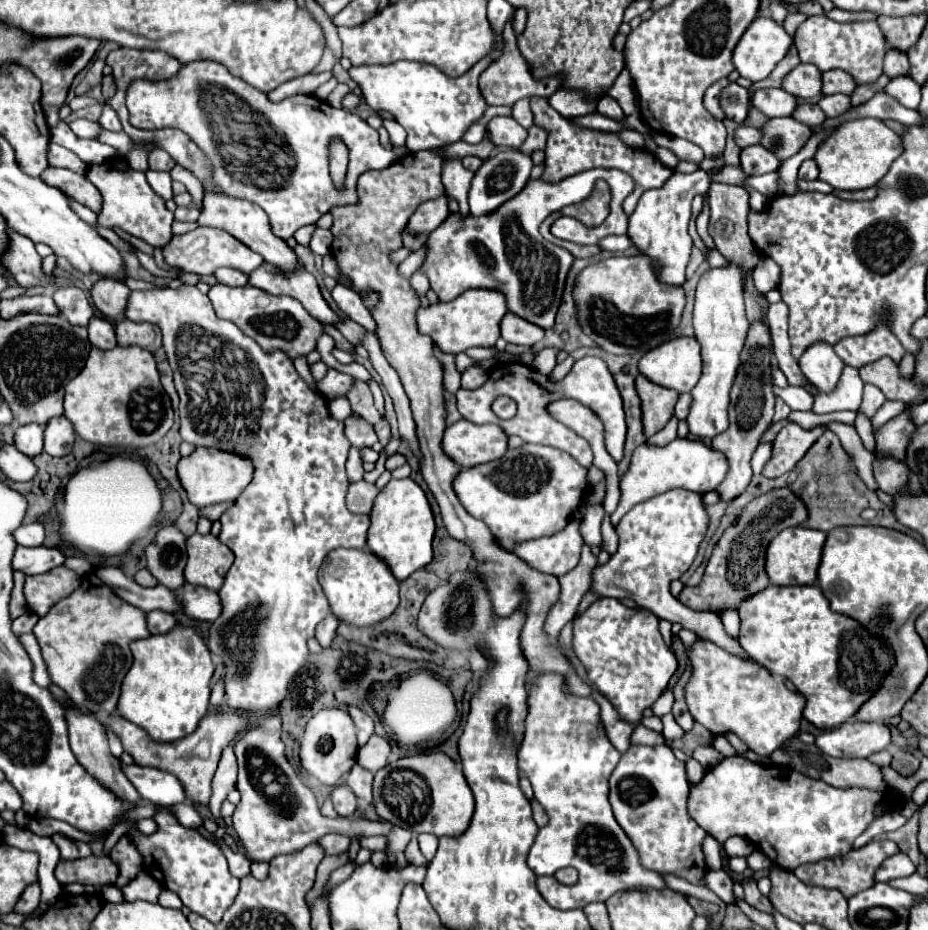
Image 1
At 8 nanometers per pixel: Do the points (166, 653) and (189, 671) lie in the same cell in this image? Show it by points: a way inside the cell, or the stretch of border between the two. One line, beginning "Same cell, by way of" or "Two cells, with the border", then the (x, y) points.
Same cell, by way of (171, 652)

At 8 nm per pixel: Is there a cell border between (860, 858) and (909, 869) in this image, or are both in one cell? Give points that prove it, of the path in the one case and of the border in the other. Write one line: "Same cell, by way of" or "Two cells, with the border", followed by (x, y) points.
Two cells, with the border (876, 882), (874, 876), (881, 863), (884, 863), (885, 859), (900, 852)

